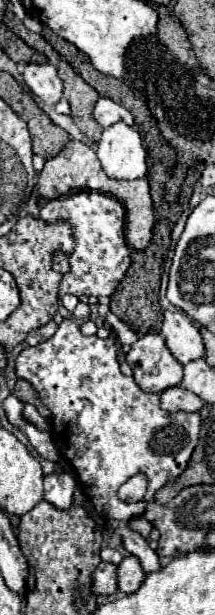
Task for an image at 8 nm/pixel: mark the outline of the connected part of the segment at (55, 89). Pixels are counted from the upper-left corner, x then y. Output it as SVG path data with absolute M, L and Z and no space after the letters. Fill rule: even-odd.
M25 65L23 79L33 95L37 95L41 101L55 105L59 103L63 95L63 81L57 75L57 69L53 65Z

